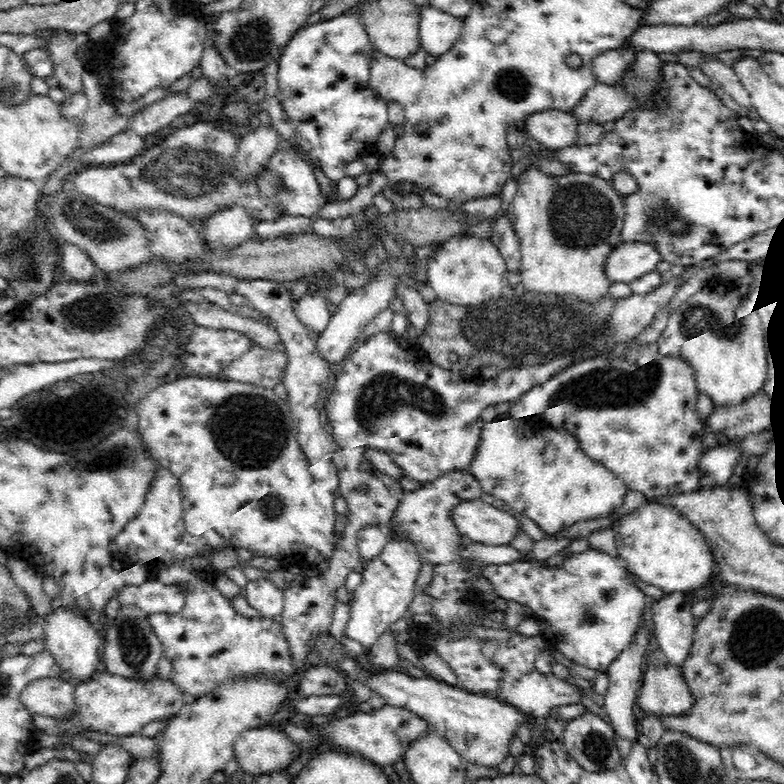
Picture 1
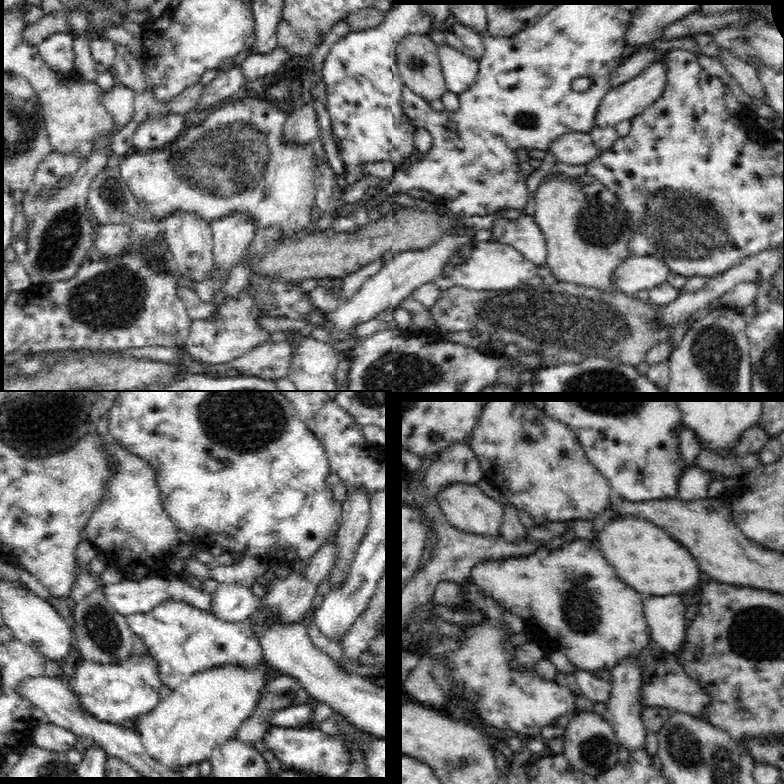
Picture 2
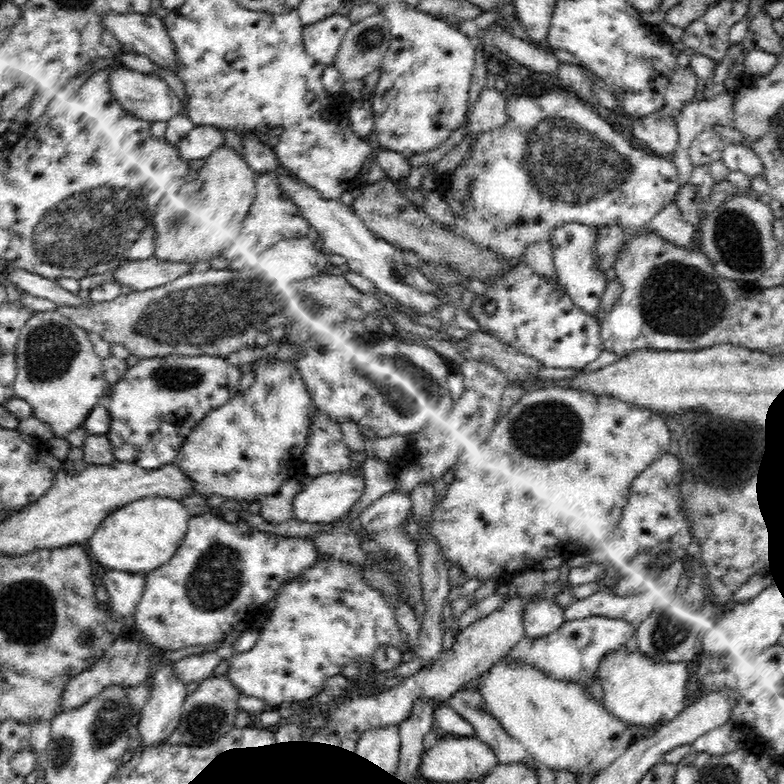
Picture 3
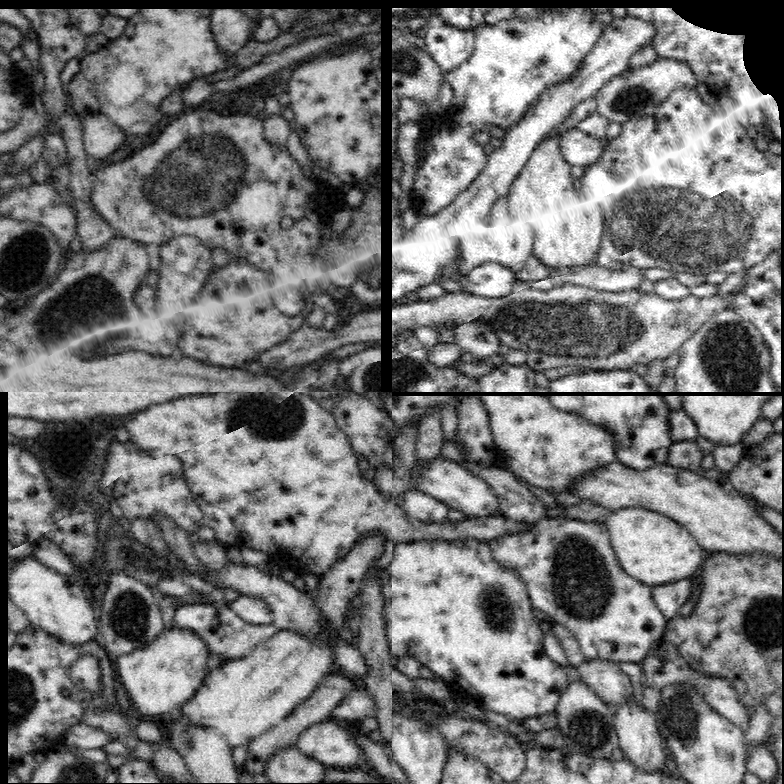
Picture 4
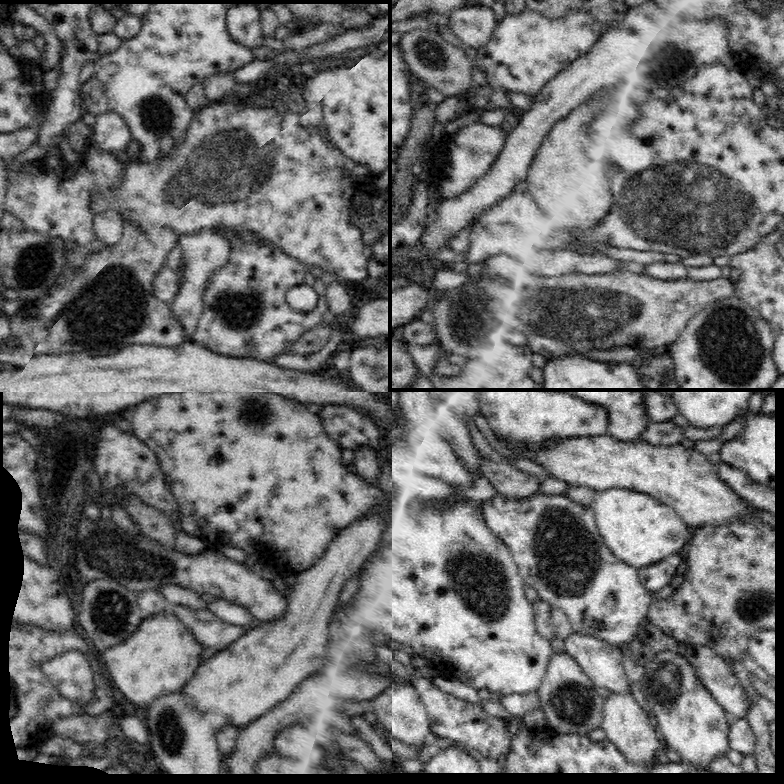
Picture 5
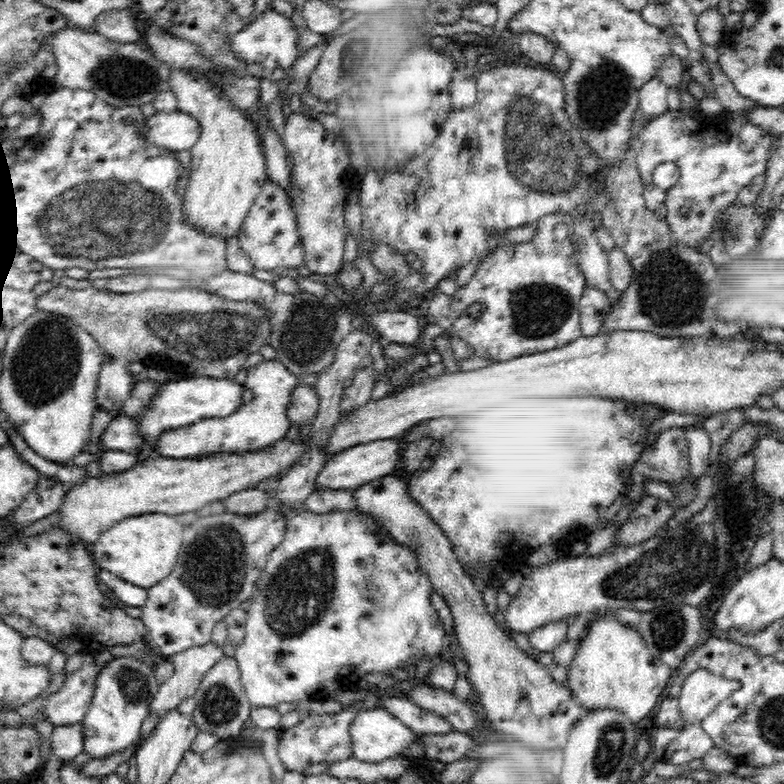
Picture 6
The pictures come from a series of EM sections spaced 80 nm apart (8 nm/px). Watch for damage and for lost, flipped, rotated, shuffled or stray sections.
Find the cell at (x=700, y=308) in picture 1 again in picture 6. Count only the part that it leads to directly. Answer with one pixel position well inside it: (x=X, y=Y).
(x=46, y=384)

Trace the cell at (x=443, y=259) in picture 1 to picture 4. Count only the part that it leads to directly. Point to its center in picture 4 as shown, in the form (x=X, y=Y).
(x=493, y=280)

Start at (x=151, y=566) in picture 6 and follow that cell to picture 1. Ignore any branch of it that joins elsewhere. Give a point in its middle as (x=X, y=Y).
(x=656, y=546)

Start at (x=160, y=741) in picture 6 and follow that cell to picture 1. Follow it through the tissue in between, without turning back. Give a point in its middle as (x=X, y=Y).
(x=625, y=674)

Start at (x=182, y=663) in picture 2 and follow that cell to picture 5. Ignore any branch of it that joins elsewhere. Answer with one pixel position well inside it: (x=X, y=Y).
(x=213, y=633)

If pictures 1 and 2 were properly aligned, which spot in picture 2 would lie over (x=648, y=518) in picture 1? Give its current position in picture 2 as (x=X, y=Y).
(x=635, y=524)

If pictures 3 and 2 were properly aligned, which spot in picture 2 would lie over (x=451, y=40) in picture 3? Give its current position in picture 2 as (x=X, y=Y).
(x=346, y=55)

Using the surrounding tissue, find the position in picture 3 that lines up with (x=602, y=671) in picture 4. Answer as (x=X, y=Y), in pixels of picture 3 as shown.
(x=196, y=659)

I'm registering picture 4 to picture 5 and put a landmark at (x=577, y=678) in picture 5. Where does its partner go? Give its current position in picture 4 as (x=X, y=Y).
(x=590, y=699)

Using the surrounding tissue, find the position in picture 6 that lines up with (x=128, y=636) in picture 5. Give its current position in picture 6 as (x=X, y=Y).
(x=649, y=655)

